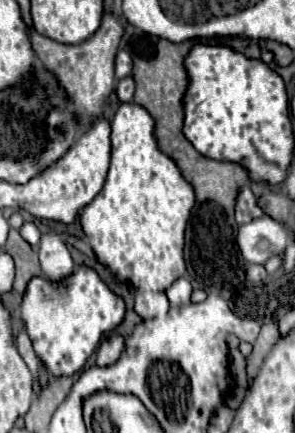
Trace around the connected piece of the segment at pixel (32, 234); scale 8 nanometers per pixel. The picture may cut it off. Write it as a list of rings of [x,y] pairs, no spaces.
[[[25,223],[19,233],[30,245],[37,245],[40,242],[41,232],[33,223]]]

